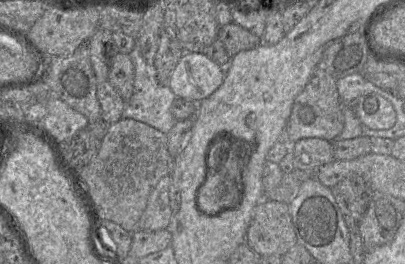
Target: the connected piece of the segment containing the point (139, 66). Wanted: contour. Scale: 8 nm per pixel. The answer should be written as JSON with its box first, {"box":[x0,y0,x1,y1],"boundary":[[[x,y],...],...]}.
{"box":[122,45,177,135],"boundary":[[[137,45],[129,56],[134,64],[134,90],[122,118],[145,123],[167,135],[177,122],[171,113],[176,96],[168,85],[158,82],[153,64],[144,59]]]}

